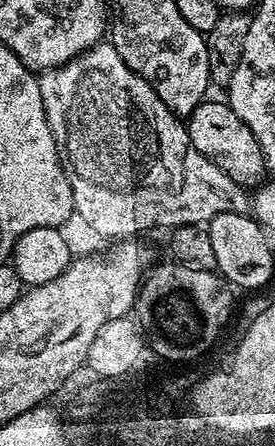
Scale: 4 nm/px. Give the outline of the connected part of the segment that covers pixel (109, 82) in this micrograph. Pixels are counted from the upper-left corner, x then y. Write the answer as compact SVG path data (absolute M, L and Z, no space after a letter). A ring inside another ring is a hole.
M112 43L96 44L95 47L89 48L83 54L71 58L71 62L58 68L48 68L46 72L37 76L37 85L39 86L39 94L43 94L43 110L47 114L47 126L51 126L51 134L55 138L55 146L61 159L61 165L71 182L73 207L76 215L78 217L81 215L82 222L91 231L98 232L101 236L110 236L110 241L120 242L126 238L140 237L142 235L140 232L149 232L152 228L172 230L181 228L184 224L201 226L215 218L216 215L246 213L250 209L251 198L246 187L236 183L233 178L229 178L227 174L223 173L223 170L219 169L219 166L215 165L215 162L211 162L206 156L199 154L199 150L195 150L189 137L188 127L173 115L173 111L161 101L159 94L155 94L152 86L139 74L135 74L135 70L131 70L131 66L127 66L127 62L123 62L123 58L119 58Z

